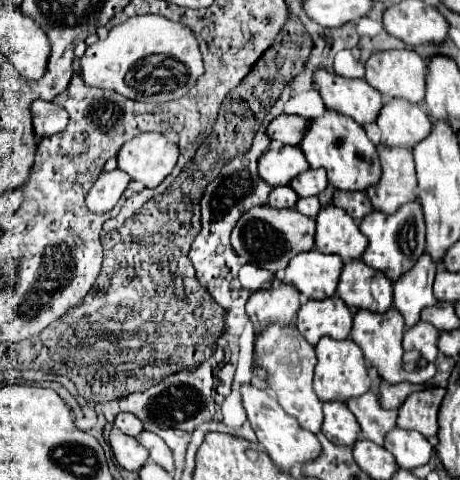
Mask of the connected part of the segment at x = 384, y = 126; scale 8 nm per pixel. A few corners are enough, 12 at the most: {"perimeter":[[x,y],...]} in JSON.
{"perimeter":[[387,102],[377,118],[381,144],[413,148],[431,132],[409,102]]}

